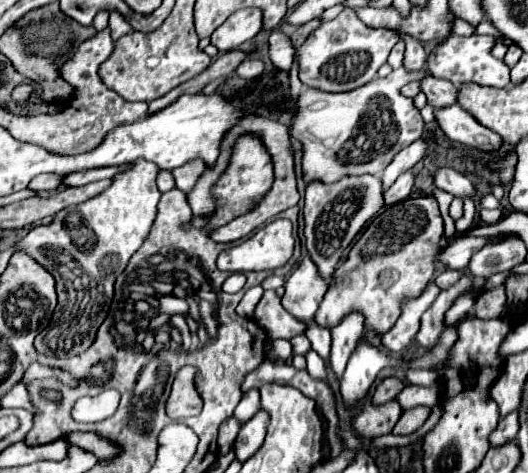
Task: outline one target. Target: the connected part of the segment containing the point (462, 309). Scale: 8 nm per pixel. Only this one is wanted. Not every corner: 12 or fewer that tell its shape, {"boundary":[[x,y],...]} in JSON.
{"boundary":[[463,295],[447,311],[445,323],[455,323],[459,317],[473,311],[475,295]]}

